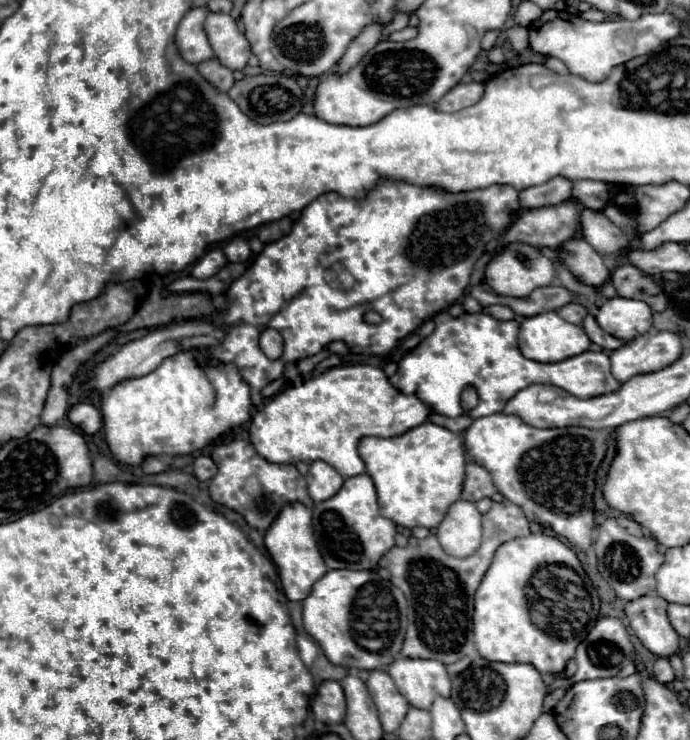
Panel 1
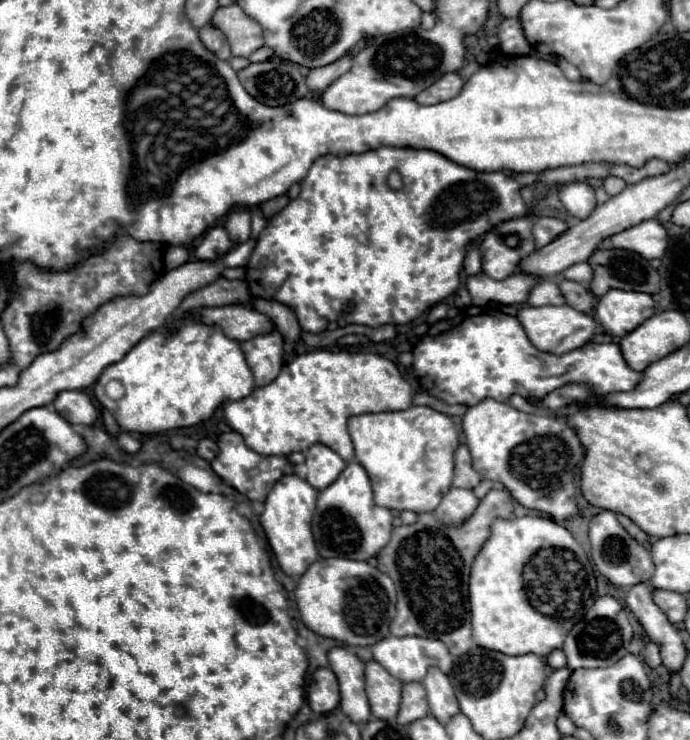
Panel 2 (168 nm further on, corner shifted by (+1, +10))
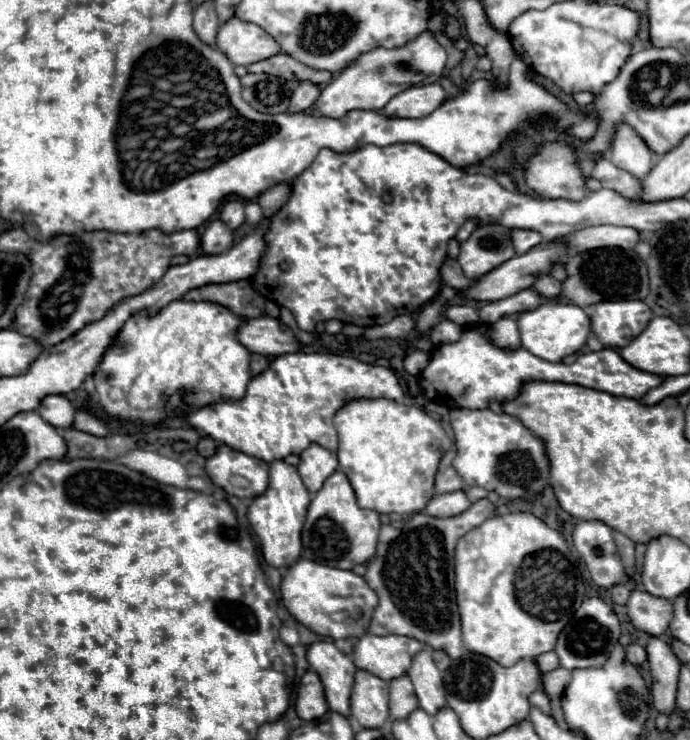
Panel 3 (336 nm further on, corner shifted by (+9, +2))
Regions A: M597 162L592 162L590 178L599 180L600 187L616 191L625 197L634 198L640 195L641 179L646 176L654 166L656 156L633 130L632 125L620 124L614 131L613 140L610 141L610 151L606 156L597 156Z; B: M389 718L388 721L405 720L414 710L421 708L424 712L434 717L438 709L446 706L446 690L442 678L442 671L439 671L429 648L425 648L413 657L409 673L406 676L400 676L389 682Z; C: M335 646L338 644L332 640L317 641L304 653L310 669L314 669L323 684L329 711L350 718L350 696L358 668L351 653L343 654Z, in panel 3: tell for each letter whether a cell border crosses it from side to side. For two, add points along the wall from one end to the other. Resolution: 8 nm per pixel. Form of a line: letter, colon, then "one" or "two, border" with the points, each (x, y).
A: two, border (606, 155), (615, 165), (640, 179)
B: two, border (408, 675), (414, 691), (419, 707)
C: one

